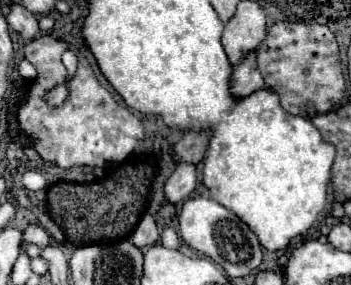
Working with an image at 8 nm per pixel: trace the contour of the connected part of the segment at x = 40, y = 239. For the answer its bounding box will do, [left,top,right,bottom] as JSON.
[22,224,51,248]

